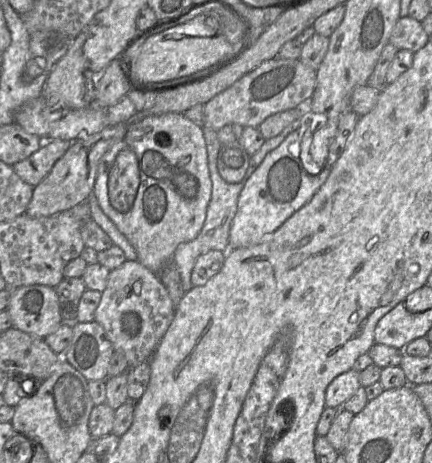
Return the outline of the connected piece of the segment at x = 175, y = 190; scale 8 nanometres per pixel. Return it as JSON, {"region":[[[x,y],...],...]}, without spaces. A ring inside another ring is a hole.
{"region":[[[167,113],[142,115],[128,123],[125,136],[101,158],[92,194],[102,211],[133,246],[138,262],[159,274],[172,261],[177,246],[199,234],[206,218],[211,190],[203,127],[190,121],[183,113]]]}

